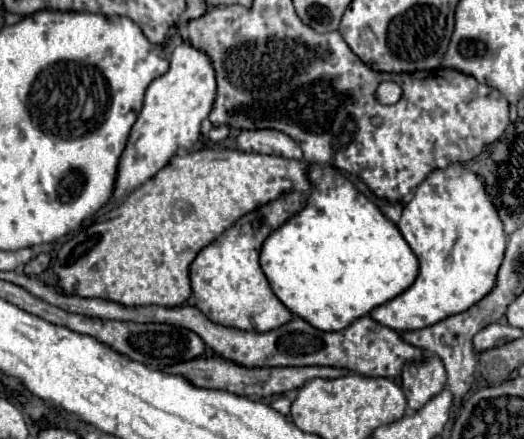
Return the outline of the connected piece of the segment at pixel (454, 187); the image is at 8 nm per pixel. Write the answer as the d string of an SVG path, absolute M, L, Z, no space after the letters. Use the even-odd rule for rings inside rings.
M456 163L450 165L446 171L430 173L418 185L414 199L404 205L398 229L418 257L420 273L410 289L370 313L370 317L380 325L386 325L398 333L430 327L430 323L438 323L438 319L446 319L470 309L474 303L478 303L478 299L482 299L482 295L490 293L490 287L494 287L494 279L498 267L502 265L502 255L506 249L506 235L502 231L502 223L494 205L488 201L484 183L478 179L476 173L470 173L466 165Z

